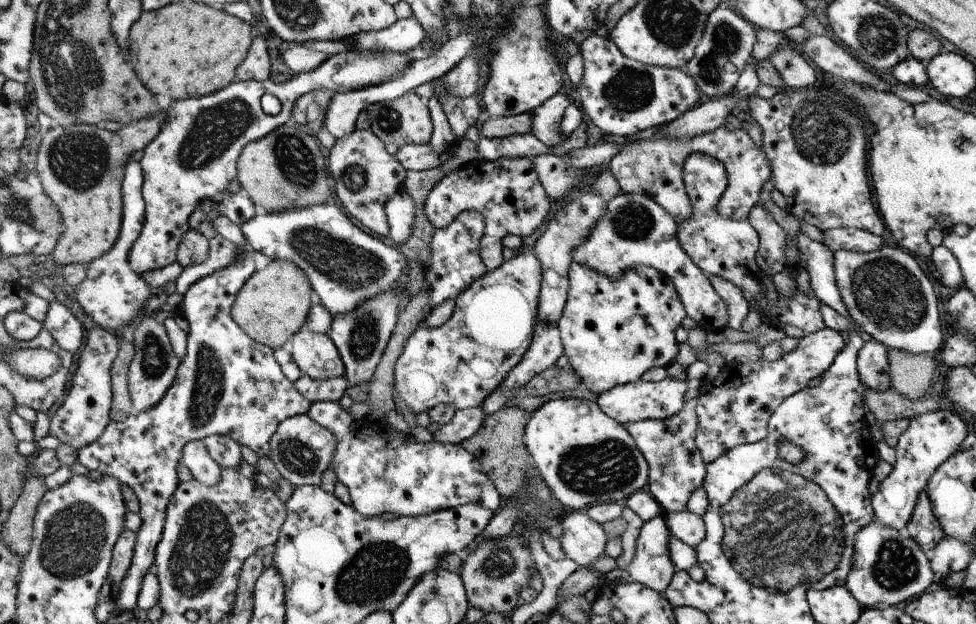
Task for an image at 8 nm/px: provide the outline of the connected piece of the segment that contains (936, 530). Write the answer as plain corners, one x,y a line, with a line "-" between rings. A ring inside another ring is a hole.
926,490
919,496
915,516
912,516
906,530
923,546
924,552
935,549
943,541
943,526
935,516
930,494

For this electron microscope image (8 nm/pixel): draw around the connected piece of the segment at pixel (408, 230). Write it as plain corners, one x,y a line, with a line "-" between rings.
396,192
391,200
388,200
387,218
390,222
390,236
398,246
407,243
413,235
415,221
415,204
412,196
407,192

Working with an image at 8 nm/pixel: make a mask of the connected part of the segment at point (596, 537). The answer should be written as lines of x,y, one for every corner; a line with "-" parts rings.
585,510
564,516
561,521
564,534
560,544
568,559
581,567
591,567
604,556
608,536
602,525
589,518

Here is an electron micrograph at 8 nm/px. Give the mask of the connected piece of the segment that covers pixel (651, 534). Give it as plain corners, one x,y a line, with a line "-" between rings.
664,515
658,516
656,519
648,520
640,530
636,544
636,552
634,559
624,569
616,568
610,573
606,573
605,577
612,582
618,584
644,584
644,587
654,590
654,592
663,593
671,585
671,581
675,575
675,564
671,560
670,554
670,537
671,532
667,528
667,520

